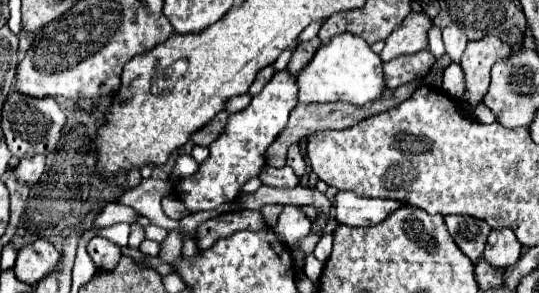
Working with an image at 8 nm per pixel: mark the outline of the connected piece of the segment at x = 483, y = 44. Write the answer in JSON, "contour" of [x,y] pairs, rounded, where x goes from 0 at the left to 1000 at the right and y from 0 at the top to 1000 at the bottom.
{"contour":[[[898,126],[887,140],[868,140],[868,160],[857,188],[857,235],[865,256],[865,324],[861,352],[887,358],[909,290],[909,235],[920,208],[939,201],[946,160],[924,126]]]}

